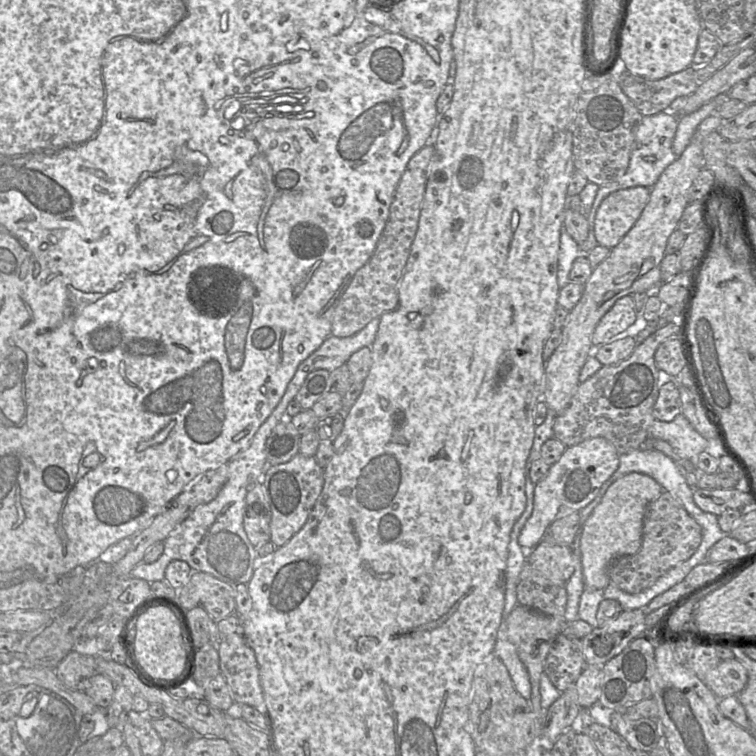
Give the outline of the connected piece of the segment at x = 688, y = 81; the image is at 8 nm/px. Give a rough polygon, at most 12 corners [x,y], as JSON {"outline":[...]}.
{"outline":[[692,67],[659,80],[617,78],[644,117],[668,110],[700,85]]}

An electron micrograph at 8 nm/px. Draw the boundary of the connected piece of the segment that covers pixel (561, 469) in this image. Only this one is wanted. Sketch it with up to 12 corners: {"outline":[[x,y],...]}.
{"outline":[[604,437],[567,447],[535,484],[518,538],[549,526],[594,500],[620,454]]}

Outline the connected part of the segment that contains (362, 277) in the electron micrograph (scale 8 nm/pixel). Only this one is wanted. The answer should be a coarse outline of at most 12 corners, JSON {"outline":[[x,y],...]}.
{"outline":[[429,142],[408,162],[371,258],[337,302],[349,337],[397,307],[418,229]]}

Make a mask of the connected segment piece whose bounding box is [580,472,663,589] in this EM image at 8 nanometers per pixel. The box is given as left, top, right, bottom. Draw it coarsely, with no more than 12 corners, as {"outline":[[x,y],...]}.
{"outline":[[637,472],[607,489],[580,540],[585,588],[638,552],[646,507],[662,492]]}

